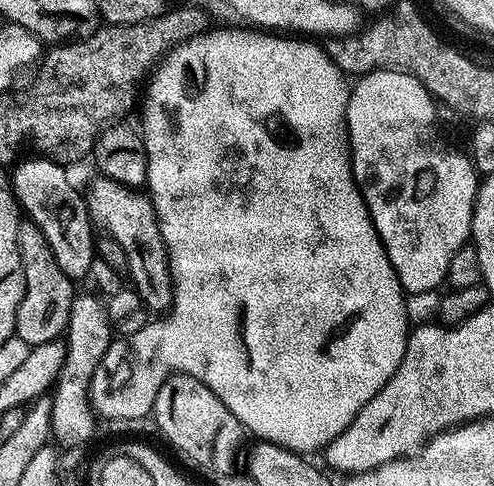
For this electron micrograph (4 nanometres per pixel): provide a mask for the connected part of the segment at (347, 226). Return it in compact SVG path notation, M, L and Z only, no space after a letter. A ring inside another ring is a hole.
M253 27L245 28L247 29L210 28L174 45L152 70L147 81L149 86L146 89L144 86L139 101L139 132L145 141L147 155L145 185L169 256L173 301L167 312L156 319L150 319L143 331L135 331L135 335L127 339L114 340L107 355L103 355L101 366L95 371L89 395L94 410L100 416L102 413L102 418L132 423L152 414L155 395L168 377L175 373L186 373L219 395L223 407L227 407L227 411L239 419L246 434L254 433L254 438L270 441L292 453L313 455L309 453L316 449L317 452L324 450L349 426L357 412L383 388L391 375L395 375L395 367L403 363L403 351L411 332L411 322L405 306L407 294L395 275L395 267L391 267L391 259L387 259L387 251L375 231L367 203L359 191L357 180L353 178L347 127L347 103L351 85L346 74L342 73L326 50L324 53L316 45L316 40L302 39L297 35L278 35L273 31L258 31ZM273 109L289 113L289 121L293 121L293 125L297 125L297 133L301 133L301 149L285 153L285 149L277 149L277 145L265 137L265 129L261 129L261 117L265 117L265 113L273 113Z

